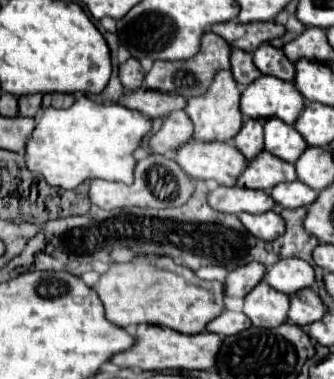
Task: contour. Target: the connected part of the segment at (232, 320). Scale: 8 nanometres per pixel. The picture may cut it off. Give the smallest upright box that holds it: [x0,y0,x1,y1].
[206,310,250,338]

